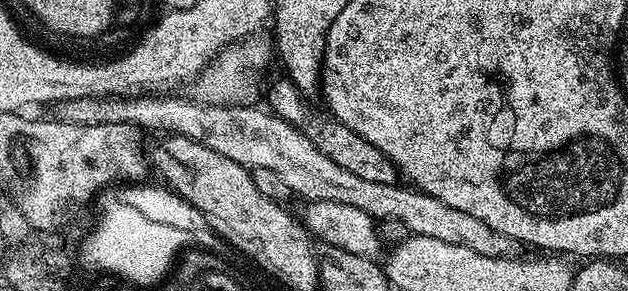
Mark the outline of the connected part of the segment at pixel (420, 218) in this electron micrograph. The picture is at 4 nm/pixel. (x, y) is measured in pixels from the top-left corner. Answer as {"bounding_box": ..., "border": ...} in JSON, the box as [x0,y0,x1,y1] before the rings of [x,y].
{"bounding_box":[52,96,520,258],"border":[[[114,96],[111,98],[77,98],[76,100],[68,102],[59,102],[53,107],[52,114],[55,119],[60,122],[67,122],[68,124],[108,124],[116,123],[122,124],[124,122],[132,123],[132,125],[143,128],[145,131],[149,130],[166,130],[162,132],[173,132],[191,138],[193,142],[204,144],[208,148],[212,148],[212,152],[220,152],[220,156],[228,156],[228,160],[236,160],[241,166],[247,167],[250,170],[256,168],[272,168],[272,172],[277,172],[280,175],[280,180],[284,180],[287,191],[291,195],[299,194],[300,197],[306,198],[311,202],[340,202],[342,204],[352,204],[354,208],[360,208],[364,212],[368,212],[375,220],[383,220],[386,218],[396,218],[401,221],[408,229],[410,234],[419,234],[420,236],[432,236],[432,240],[445,240],[447,244],[460,244],[464,248],[472,248],[472,252],[480,252],[480,256],[492,256],[493,258],[509,258],[517,255],[520,249],[520,243],[515,238],[504,236],[504,232],[496,232],[496,228],[488,228],[488,224],[484,224],[484,220],[476,220],[476,216],[468,216],[468,212],[459,212],[456,208],[451,208],[450,205],[444,204],[444,200],[436,200],[432,196],[425,194],[423,190],[416,190],[409,184],[399,184],[393,182],[392,184],[372,184],[368,180],[360,180],[360,176],[356,176],[352,172],[348,172],[348,168],[340,168],[340,164],[335,164],[333,160],[328,160],[328,156],[324,156],[324,152],[320,152],[320,148],[316,148],[316,144],[312,144],[312,140],[308,140],[308,136],[304,136],[301,130],[297,130],[292,124],[288,124],[283,118],[278,118],[269,109],[263,108],[258,110],[257,105],[250,106],[207,106],[204,103],[195,102],[189,97],[185,98],[162,98],[166,96]]]}

